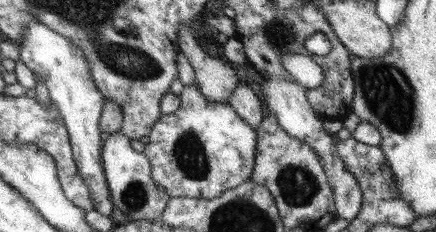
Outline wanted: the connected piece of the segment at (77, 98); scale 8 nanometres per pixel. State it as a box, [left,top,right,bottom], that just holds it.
[17,22,114,216]

